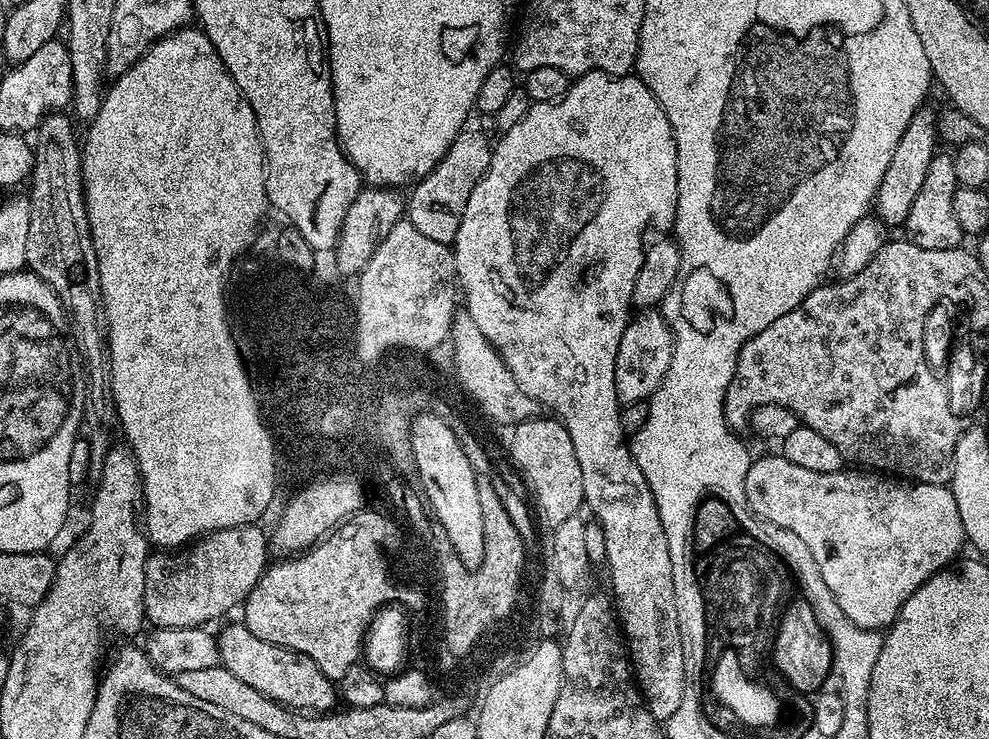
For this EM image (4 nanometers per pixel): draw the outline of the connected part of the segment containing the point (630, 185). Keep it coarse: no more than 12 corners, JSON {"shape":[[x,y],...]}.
{"shape":[[586,72],[492,149],[462,304],[564,424],[634,679],[686,678],[670,546],[620,425],[670,118]]}

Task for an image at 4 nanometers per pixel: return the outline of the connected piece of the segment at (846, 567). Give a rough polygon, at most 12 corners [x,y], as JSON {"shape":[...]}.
{"shape":[[753,459],[748,505],[884,630],[966,544],[951,487]]}

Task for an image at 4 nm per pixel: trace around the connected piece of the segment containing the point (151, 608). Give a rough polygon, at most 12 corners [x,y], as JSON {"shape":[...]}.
{"shape":[[256,524],[144,567],[147,623],[239,609],[269,560]]}

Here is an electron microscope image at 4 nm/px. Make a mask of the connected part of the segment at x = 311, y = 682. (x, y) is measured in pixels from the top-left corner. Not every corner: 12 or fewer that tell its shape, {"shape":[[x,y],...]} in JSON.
{"shape":[[218,632],[220,663],[287,708],[337,707],[337,685],[306,654]]}

